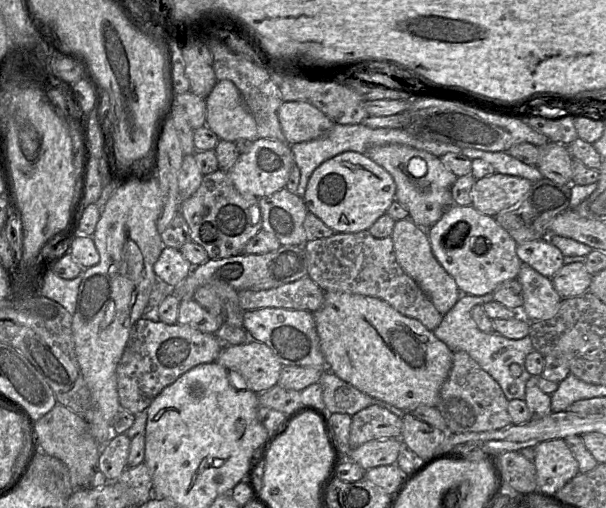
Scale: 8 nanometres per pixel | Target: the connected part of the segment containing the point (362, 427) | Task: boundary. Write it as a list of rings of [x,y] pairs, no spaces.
[[[371,405],[351,416],[349,443],[354,449],[371,440],[400,438],[402,420],[387,409]]]

